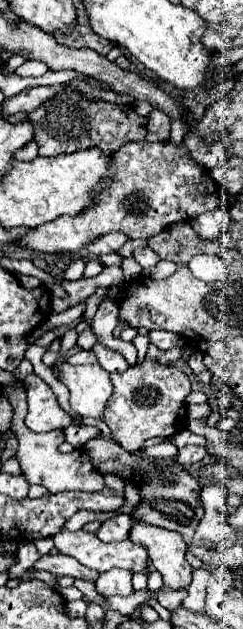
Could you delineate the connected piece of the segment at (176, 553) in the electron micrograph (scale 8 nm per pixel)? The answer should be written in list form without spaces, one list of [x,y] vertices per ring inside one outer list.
[[[135,522],[135,528],[131,528],[131,542],[147,550],[149,560],[153,568],[161,572],[165,586],[171,586],[175,590],[189,586],[193,568],[185,560],[187,542],[179,532],[151,528],[147,524]]]

